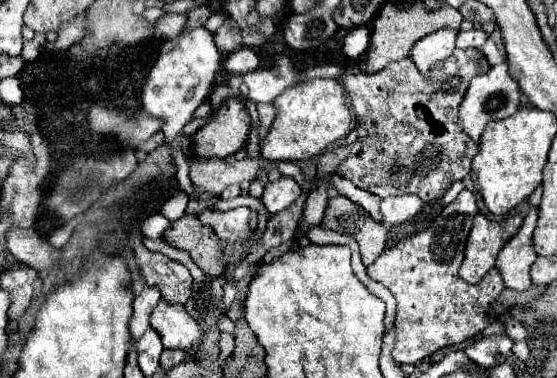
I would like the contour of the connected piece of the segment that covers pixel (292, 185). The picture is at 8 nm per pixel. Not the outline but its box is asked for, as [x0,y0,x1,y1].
[262,176,302,214]

